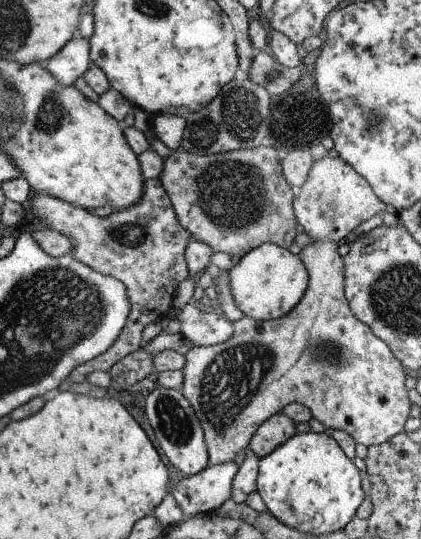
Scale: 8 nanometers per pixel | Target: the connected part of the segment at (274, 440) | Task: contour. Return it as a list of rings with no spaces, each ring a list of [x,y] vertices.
[[[282,411],[258,426],[251,437],[249,449],[262,459],[296,433],[296,424]]]

